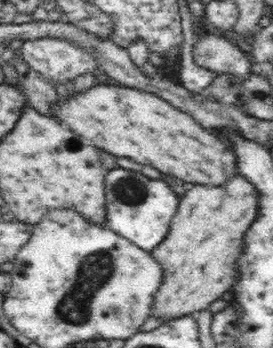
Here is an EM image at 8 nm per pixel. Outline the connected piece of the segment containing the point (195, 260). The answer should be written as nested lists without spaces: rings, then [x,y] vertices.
[[[245,177],[233,179],[229,187],[201,187],[193,185],[179,203],[179,211],[173,216],[169,225],[169,233],[153,251],[153,258],[163,268],[162,283],[153,297],[157,297],[157,303],[153,303],[155,311],[150,315],[158,316],[166,321],[171,318],[180,318],[185,315],[195,316],[208,305],[219,299],[225,291],[229,291],[230,285],[236,282],[237,255],[241,255],[241,239],[245,237],[245,231],[249,231],[249,223],[257,219],[257,191],[253,191],[253,185]]]

